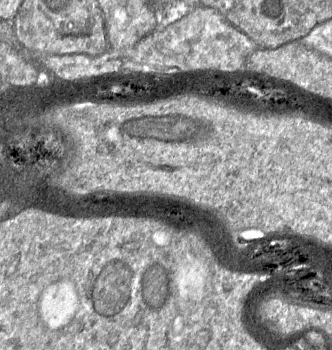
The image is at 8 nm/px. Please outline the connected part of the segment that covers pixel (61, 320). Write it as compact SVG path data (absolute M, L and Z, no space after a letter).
M69 279L49 285L42 292L38 302L38 314L42 324L55 330L70 323L78 308L78 293L75 284Z

